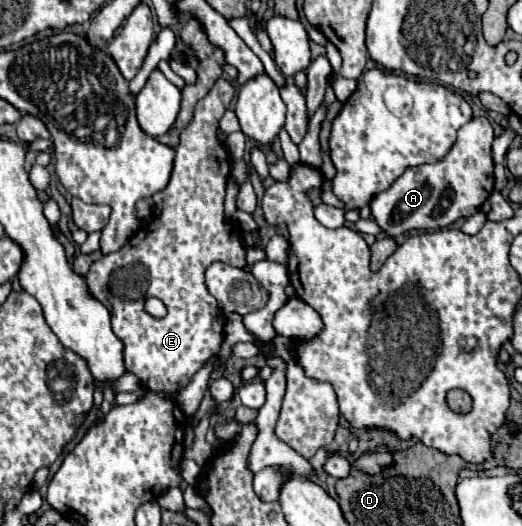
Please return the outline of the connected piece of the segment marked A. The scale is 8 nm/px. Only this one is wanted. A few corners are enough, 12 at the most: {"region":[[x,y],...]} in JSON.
{"region":[[486,117],[370,201],[388,237],[444,229],[494,191]]}

